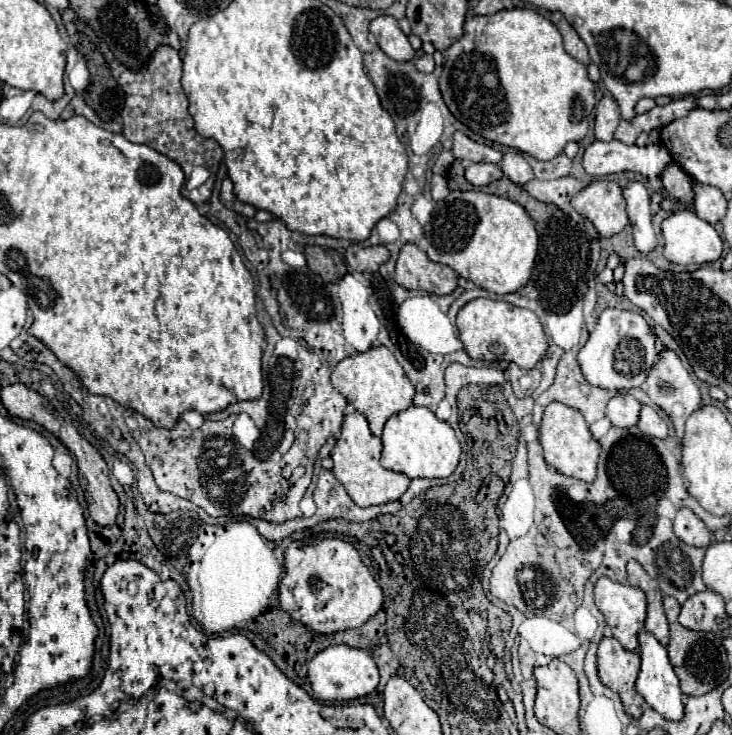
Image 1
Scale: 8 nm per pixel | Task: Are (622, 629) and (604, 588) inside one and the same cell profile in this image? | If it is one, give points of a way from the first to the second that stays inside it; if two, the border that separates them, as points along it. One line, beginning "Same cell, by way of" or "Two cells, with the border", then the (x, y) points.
Same cell, by way of (622, 619)

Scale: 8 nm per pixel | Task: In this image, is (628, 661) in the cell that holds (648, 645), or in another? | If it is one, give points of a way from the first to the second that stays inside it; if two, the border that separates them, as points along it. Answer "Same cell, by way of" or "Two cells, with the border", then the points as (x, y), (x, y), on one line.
Two cells, with the border (638, 650), (640, 655), (640, 671), (635, 681), (635, 689), (643, 697), (645, 705)

